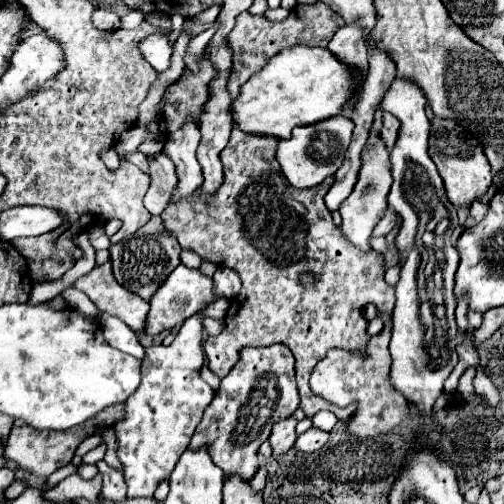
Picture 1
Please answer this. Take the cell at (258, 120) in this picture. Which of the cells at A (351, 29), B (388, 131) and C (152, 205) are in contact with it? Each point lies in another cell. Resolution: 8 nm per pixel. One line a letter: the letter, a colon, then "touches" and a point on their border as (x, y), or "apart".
A: touches (343, 61)
B: apart
C: apart

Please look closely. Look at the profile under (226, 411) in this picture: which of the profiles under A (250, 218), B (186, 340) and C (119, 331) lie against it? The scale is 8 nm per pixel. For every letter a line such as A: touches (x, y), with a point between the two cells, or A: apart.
A: touches (269, 345)
B: touches (201, 419)
C: apart

